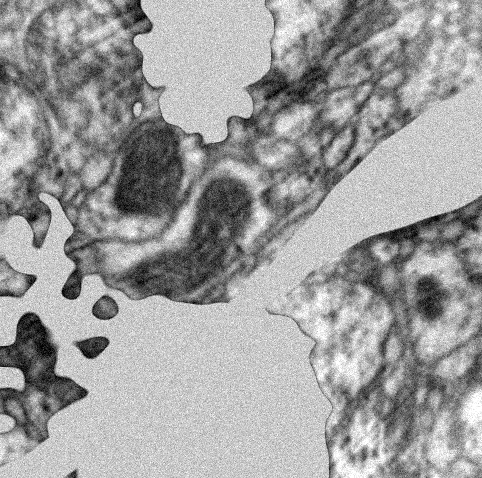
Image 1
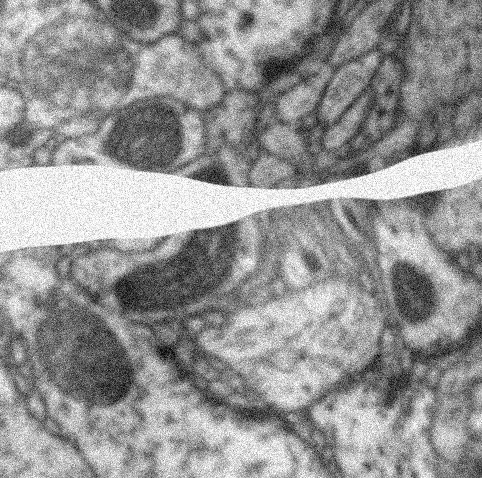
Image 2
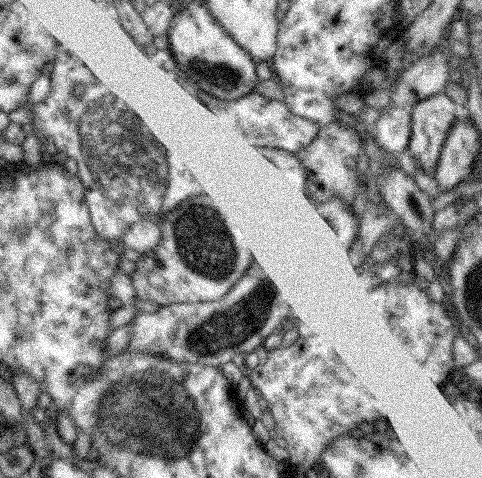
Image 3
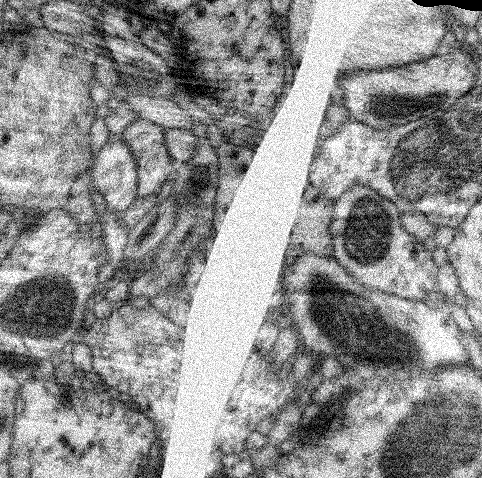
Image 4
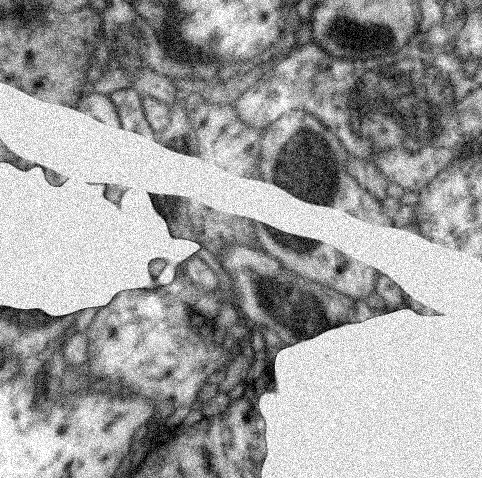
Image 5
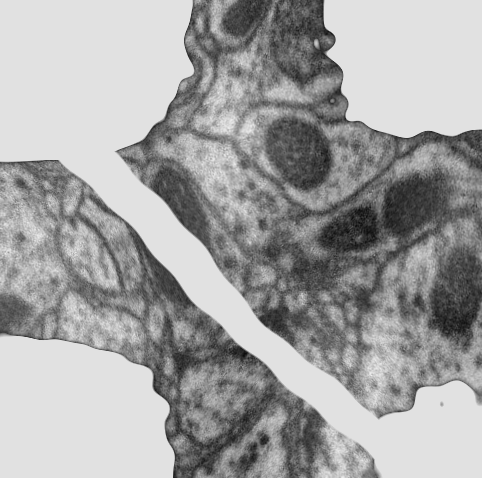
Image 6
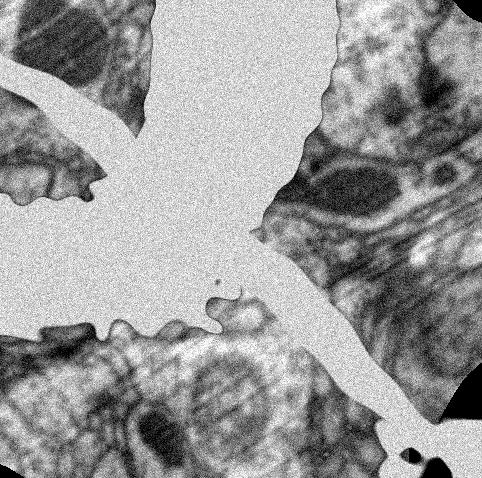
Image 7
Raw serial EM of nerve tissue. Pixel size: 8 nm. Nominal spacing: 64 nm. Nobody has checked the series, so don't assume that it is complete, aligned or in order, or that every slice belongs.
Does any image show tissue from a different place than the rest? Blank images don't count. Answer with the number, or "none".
none

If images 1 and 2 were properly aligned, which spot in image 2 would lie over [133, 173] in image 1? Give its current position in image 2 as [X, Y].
[124, 135]

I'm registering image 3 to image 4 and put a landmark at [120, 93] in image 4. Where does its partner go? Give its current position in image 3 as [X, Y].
[447, 63]

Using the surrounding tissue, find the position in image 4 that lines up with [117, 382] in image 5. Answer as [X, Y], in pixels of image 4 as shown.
[129, 393]

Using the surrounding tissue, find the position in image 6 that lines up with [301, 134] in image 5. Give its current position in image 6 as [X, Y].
[274, 130]

